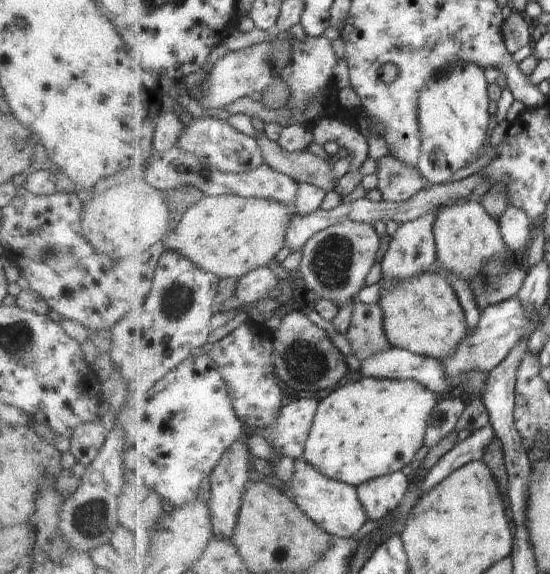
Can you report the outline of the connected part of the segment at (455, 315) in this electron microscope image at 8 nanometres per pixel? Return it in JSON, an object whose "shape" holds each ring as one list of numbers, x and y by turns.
{"shape":[[430,270,405,281,380,283,379,303,385,310,385,329,394,347,400,347,419,355,441,359,453,357,461,348,461,342,471,331,466,322,466,312,461,298,451,280,444,273]]}

